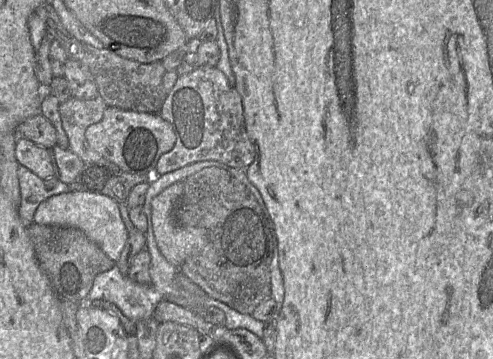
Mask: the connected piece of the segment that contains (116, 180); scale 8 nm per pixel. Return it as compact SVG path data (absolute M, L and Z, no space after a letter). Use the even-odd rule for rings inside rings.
M108 160L85 163L81 172L73 182L69 184L70 191L83 191L109 196L118 204L126 203L130 191L137 184L155 181L160 174L136 174L122 170L116 164Z

